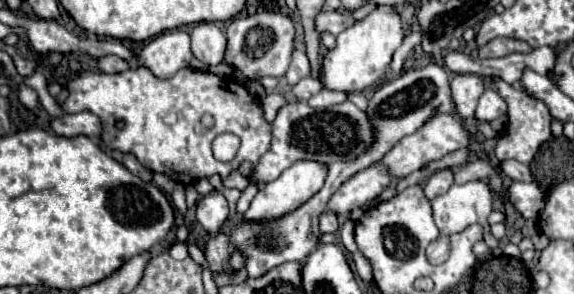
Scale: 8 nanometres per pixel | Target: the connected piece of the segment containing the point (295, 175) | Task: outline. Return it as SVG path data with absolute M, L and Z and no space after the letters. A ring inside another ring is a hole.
M314 161L294 163L278 179L266 183L266 187L262 191L258 191L258 195L254 197L254 201L250 203L250 209L242 215L242 219L244 221L274 221L274 219L280 219L280 217L296 211L312 195L316 195L322 189L324 179L326 179L326 165L314 163Z

